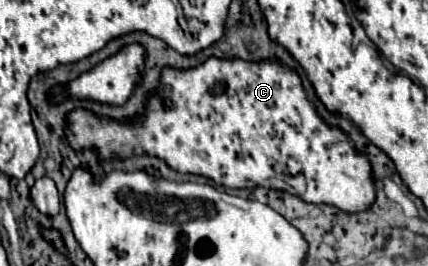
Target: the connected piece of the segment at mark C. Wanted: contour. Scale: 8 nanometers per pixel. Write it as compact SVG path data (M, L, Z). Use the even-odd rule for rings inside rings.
M210 57L200 67L190 71L164 69L162 71L162 107L158 95L148 99L148 115L132 125L122 125L112 119L98 119L88 111L76 109L68 117L68 141L74 149L98 147L102 157L118 153L128 157L132 153L150 153L164 159L180 173L194 173L214 179L224 187L272 187L300 193L308 203L328 203L342 211L364 211L374 203L374 181L368 159L358 153L352 141L340 131L328 127L310 105L300 77L282 67L278 61L246 63L240 59L220 61ZM302 175L306 189L298 191L294 179Z

